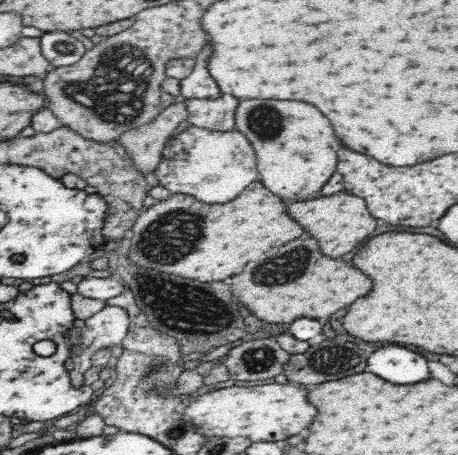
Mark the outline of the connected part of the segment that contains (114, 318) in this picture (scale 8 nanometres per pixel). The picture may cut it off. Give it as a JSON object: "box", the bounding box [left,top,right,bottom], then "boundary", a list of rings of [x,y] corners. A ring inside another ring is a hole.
{"box":[69,306,130,385],"boundary":[[[106,306],[100,313],[85,320],[77,340],[71,341],[75,367],[69,372],[72,385],[84,385],[83,374],[93,366],[92,359],[100,349],[111,349],[125,340],[130,328],[125,309]]]}

